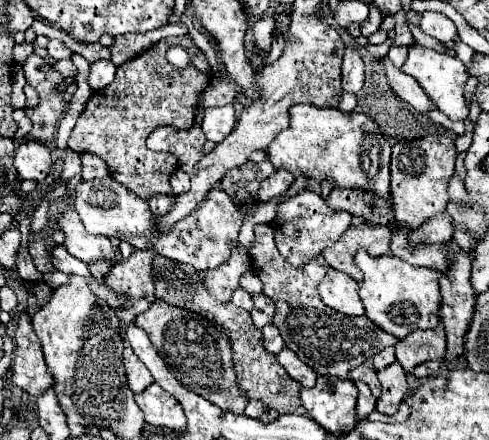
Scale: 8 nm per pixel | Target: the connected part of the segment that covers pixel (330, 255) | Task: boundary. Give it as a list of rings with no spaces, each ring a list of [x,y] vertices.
[[[363,223],[357,227],[349,227],[331,249],[323,251],[323,257],[333,269],[339,269],[351,275],[355,281],[361,281],[359,267],[353,261],[355,253],[359,249],[367,249],[375,257],[387,255],[389,243],[391,243],[391,227]]]

